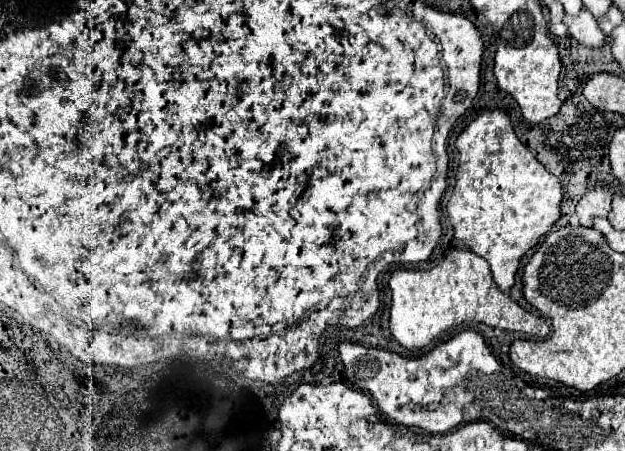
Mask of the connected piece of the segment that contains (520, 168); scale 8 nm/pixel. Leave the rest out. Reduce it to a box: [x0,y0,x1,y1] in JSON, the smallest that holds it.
[447,109,561,289]

